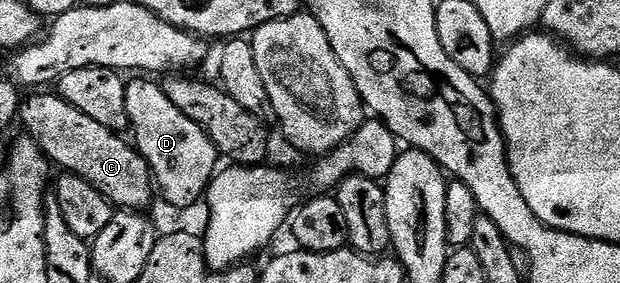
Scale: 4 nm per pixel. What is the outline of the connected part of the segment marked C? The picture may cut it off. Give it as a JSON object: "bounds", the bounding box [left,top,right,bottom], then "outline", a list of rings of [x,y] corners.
{"bounds":[19,94,155,210],"outline":[[[33,94],[30,100],[26,99],[22,103],[19,109],[19,120],[20,123],[25,123],[25,128],[30,137],[36,140],[37,144],[40,146],[42,152],[45,153],[46,158],[51,161],[54,165],[58,164],[58,169],[64,170],[66,172],[73,172],[79,178],[83,178],[87,182],[91,182],[91,186],[95,186],[95,190],[99,190],[99,194],[103,194],[109,199],[109,203],[113,205],[114,209],[117,210],[145,210],[145,207],[152,202],[153,196],[155,200],[155,181],[149,171],[149,163],[141,157],[141,153],[137,151],[136,147],[128,139],[122,138],[118,133],[107,130],[107,126],[99,126],[99,122],[95,122],[95,118],[87,118],[87,114],[83,114],[83,110],[75,110],[75,106],[71,106],[60,96],[60,94],[52,94],[53,96],[37,96],[41,94]]]}

